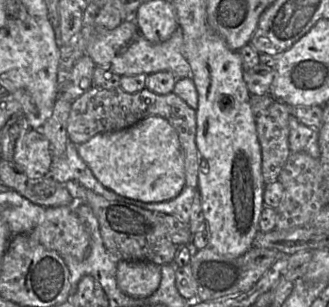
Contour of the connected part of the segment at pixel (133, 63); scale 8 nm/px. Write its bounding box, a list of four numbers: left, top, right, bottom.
[86,21,191,79]

